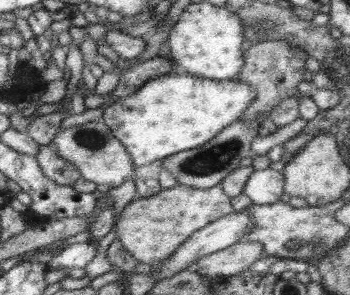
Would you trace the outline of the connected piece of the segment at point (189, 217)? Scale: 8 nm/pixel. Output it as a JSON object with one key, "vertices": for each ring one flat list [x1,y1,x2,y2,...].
{"vertices":[[184,184,161,189,156,195,144,198,135,197,120,213,116,225,116,238,121,241,123,247,134,258,142,263,155,264,164,261,165,258,172,256,179,248,183,250,186,239,194,232,206,227,209,223,234,212,231,197,222,190,221,184,208,189,198,189]]}

